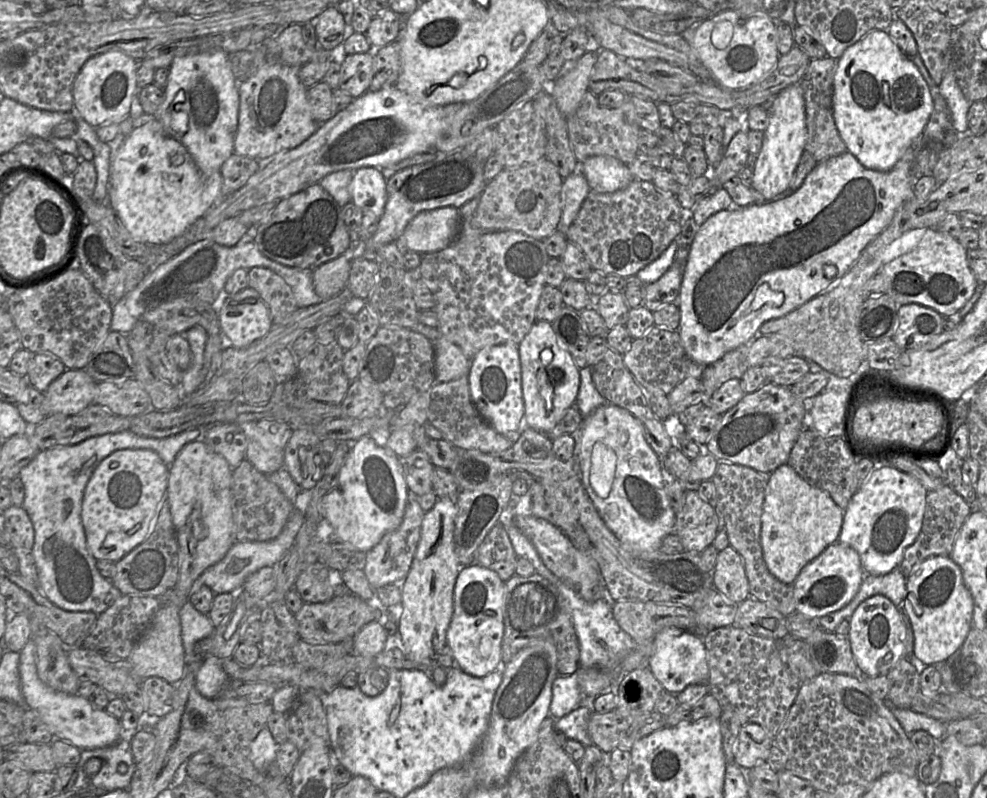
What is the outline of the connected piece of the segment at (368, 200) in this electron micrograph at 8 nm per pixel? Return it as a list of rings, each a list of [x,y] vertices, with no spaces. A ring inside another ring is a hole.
[[[375,167],[356,170],[349,185],[351,202],[361,209],[364,215],[380,218],[387,202],[387,180]]]

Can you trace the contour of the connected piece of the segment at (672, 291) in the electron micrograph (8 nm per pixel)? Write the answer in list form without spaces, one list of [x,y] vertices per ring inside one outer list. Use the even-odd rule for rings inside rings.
[[[674,261],[660,279],[652,284],[645,285],[643,287],[643,306],[654,312],[664,305],[677,303],[684,271],[685,264]]]

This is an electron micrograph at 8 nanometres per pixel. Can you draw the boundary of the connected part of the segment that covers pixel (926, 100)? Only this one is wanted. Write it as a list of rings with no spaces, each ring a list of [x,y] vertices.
[[[870,31],[837,60],[833,82],[835,125],[847,152],[865,168],[891,170],[922,136],[933,109],[927,83],[887,31]]]

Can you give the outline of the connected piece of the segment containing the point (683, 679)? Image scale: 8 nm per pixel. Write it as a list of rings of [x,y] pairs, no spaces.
[[[667,627],[653,638],[653,651],[648,658],[647,668],[662,684],[665,691],[679,694],[687,686],[709,683],[709,666],[704,640],[690,630]]]

